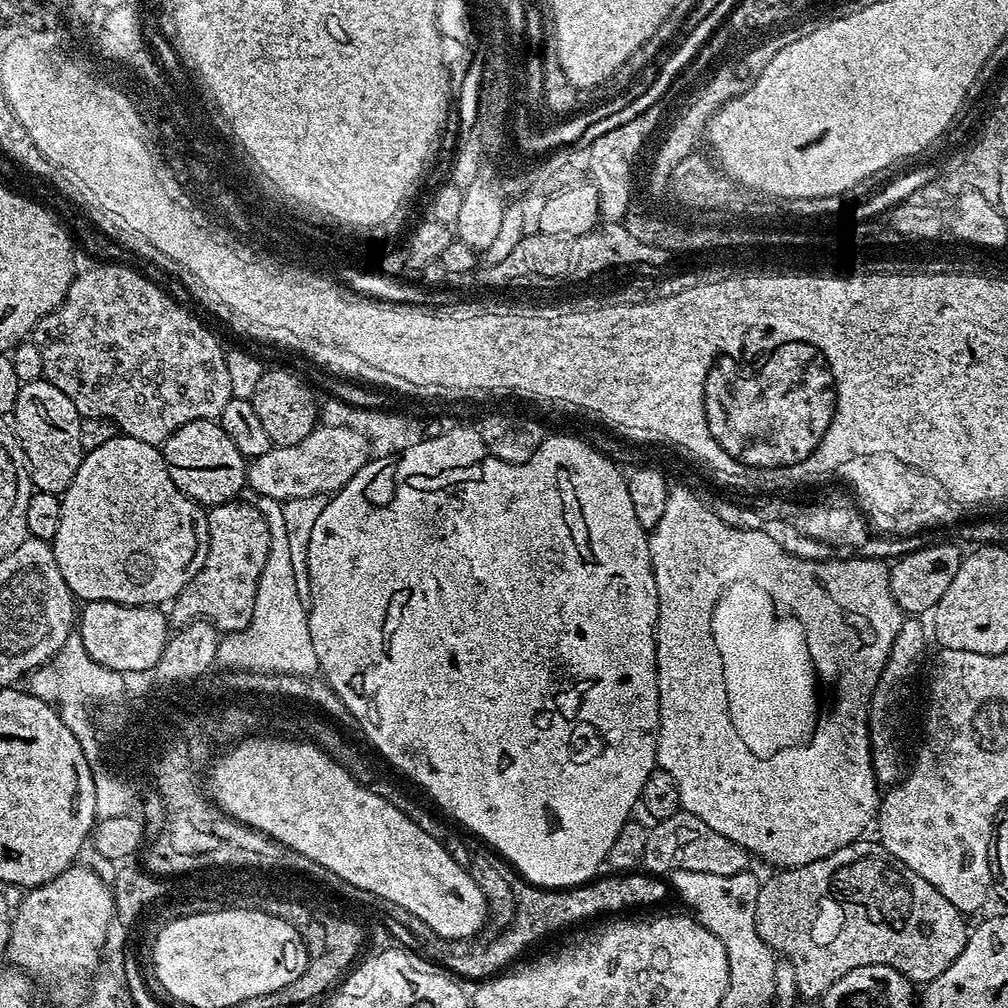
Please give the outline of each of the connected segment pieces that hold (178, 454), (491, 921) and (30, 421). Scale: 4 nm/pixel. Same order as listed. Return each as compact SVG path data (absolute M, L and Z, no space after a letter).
M216 420L186 422L186 426L174 430L174 434L164 440L162 451L174 486L201 506L224 504L245 491L248 482L246 458Z
M496 854L487 855L476 856L470 863L474 882L478 882L488 903L489 915L487 924L475 936L467 940L443 940L437 932L426 926L426 922L422 922L422 918L414 914L407 912L403 921L408 922L407 926L414 930L414 934L418 934L415 943L424 947L423 951L439 967L460 978L469 976L472 982L483 982L511 969L531 944L536 944L563 928L572 928L595 916L624 914L627 913L624 912L627 908L648 908L651 904L662 903L670 896L669 885L665 881L663 884L659 875L643 870L600 874L588 883L576 884L573 888L538 888L524 879L507 860Z
M41 378L20 385L10 416L24 451L24 460L28 463L33 489L60 496L70 482L74 482L74 474L78 474L78 466L84 460L80 411L66 394L62 394L62 390L58 390L58 386Z

